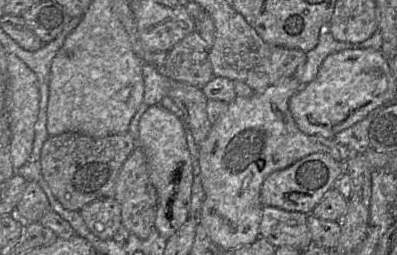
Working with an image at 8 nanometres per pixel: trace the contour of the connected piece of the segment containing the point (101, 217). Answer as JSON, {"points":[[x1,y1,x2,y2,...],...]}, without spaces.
{"points":[[114,197,90,202,79,212,90,231,101,239,113,239,122,225,121,207]]}

